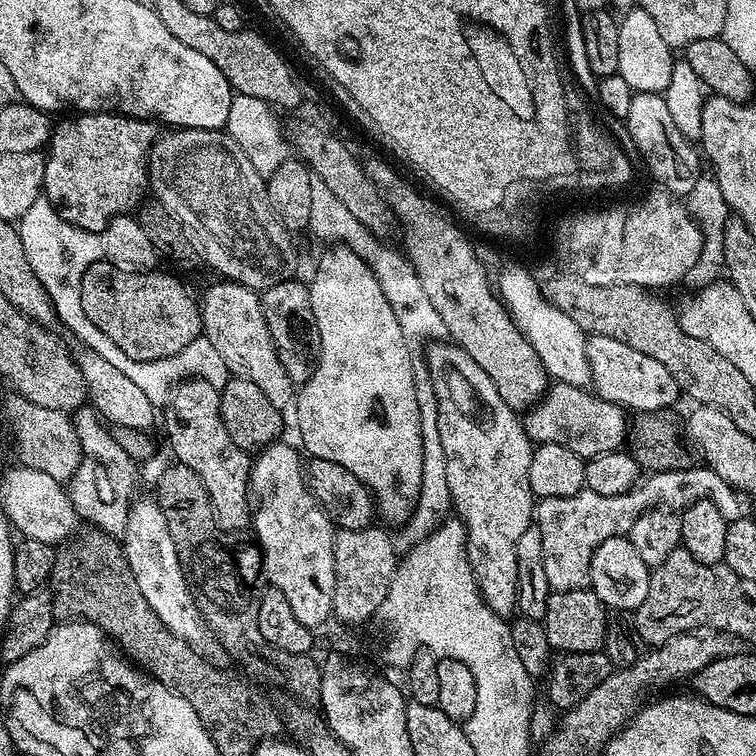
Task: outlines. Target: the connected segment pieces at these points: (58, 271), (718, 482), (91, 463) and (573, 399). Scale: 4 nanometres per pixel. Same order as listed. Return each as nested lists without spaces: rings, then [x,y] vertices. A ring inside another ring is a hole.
[[[47,202],[29,204],[20,215],[18,231],[24,260],[40,287],[44,289],[44,295],[51,300],[55,319],[61,320],[70,331],[78,331],[82,322],[80,279],[95,260],[101,259],[99,235],[66,222],[56,212],[55,206]]]
[[[682,466],[673,472],[654,472],[632,485],[622,494],[594,494],[581,490],[573,496],[543,498],[534,508],[534,528],[540,531],[540,568],[552,592],[569,592],[588,584],[588,566],[596,547],[615,536],[625,535],[634,518],[650,508],[683,510],[698,500],[712,500],[730,522],[745,519],[745,497],[714,470],[706,466]]]
[[[77,408],[72,416],[72,425],[76,428],[80,443],[80,460],[71,480],[66,484],[70,502],[81,521],[88,520],[84,522],[91,527],[99,528],[107,536],[120,538],[124,533],[128,511],[134,501],[132,491],[136,488],[137,461],[119,445],[115,435],[102,423],[95,408]]]
[[[553,383],[538,403],[522,416],[524,433],[536,444],[567,446],[582,458],[603,452],[615,452],[625,443],[630,427],[630,416],[625,409],[582,388]]]

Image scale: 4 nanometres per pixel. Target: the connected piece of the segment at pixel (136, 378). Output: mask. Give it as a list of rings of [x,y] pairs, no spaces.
[[[92,328],[90,334],[100,343],[96,342],[91,345],[94,352],[105,358],[110,366],[114,366],[116,370],[125,374],[126,378],[129,378],[154,406],[163,405],[170,395],[170,386],[181,383],[184,379],[197,378],[210,383],[217,390],[224,388],[230,379],[228,367],[219,357],[218,350],[214,349],[209,340],[203,336],[190,342],[189,346],[184,346],[178,354],[167,356],[164,359],[134,360],[122,353],[122,350],[118,350],[118,346],[115,346],[102,330]]]

